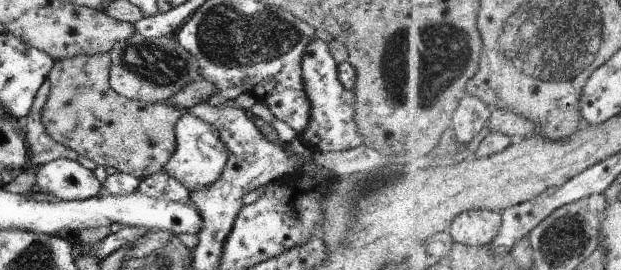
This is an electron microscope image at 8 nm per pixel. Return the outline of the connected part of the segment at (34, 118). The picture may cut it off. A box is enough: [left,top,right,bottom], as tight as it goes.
[22,78,77,168]

